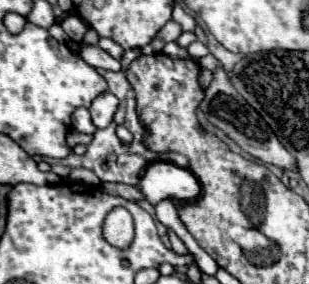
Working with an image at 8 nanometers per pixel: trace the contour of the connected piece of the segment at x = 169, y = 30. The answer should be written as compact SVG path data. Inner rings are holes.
M167 21L165 23L165 27L159 31L159 39L163 39L165 43L169 43L169 41L177 41L177 37L181 35L181 25L179 23L175 23L175 21Z

